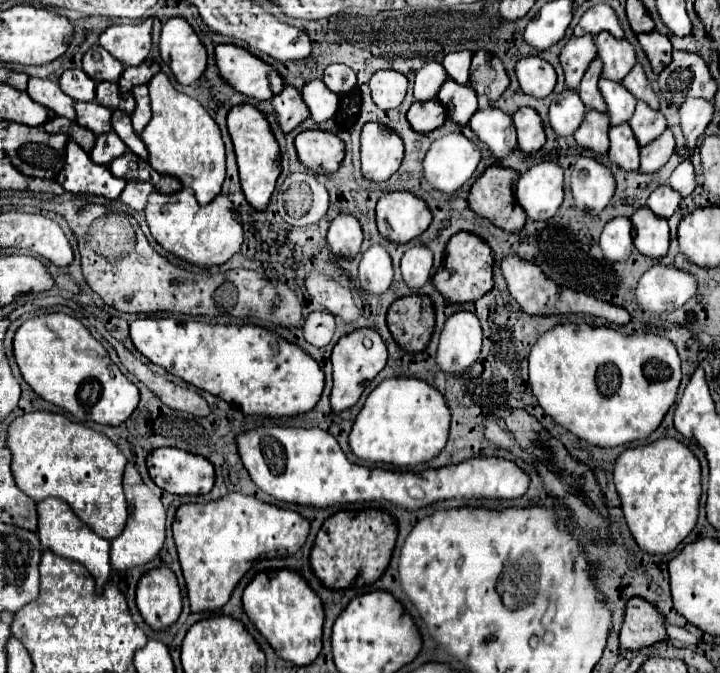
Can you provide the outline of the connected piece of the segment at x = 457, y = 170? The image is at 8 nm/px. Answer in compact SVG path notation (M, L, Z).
M448 134L432 142L424 158L424 180L434 190L452 196L474 174L480 162L478 146L464 134Z

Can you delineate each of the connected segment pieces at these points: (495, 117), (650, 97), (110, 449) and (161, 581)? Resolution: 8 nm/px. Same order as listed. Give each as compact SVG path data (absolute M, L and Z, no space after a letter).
M480 108L468 122L476 138L488 146L494 160L506 158L516 148L516 130L512 116L502 114L498 108Z
M636 64L636 66L626 74L626 78L622 80L622 86L626 86L626 90L628 90L636 100L642 100L642 102L646 102L650 108L658 110L658 98L656 98L656 94L652 92L652 86L648 84L648 80L646 80L640 64Z
M40 410L16 418L8 428L6 444L12 452L16 486L26 496L34 502L50 496L68 502L74 514L106 540L122 534L128 520L128 506L122 492L122 474L128 460L108 436L70 422L62 414Z
M170 568L146 572L136 588L136 604L152 630L170 628L182 612L182 594Z

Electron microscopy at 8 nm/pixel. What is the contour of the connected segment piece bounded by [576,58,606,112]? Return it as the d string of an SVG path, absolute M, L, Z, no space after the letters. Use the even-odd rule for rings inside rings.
M594 58L576 92L580 94L580 98L582 98L582 102L584 102L584 106L588 110L606 112L606 104L602 102L602 94L600 94L600 90L596 86L596 82L600 78L600 66L602 66L602 62L598 62L598 58Z

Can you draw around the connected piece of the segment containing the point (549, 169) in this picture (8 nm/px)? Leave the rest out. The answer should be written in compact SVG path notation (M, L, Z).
M540 162L524 172L516 184L516 202L534 222L550 220L562 204L562 168L554 162Z

